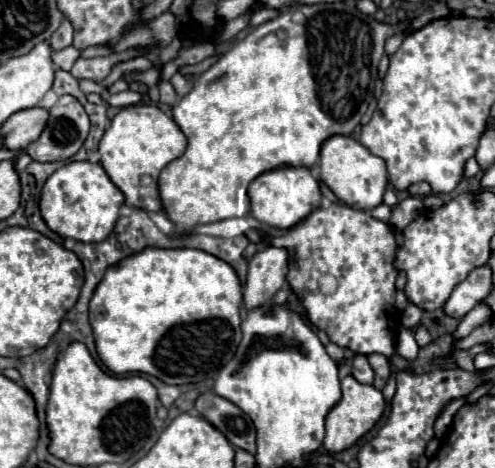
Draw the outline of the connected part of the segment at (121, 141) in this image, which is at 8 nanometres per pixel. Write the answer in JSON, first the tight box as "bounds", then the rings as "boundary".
{"bounds":[99,103,187,213],"boundary":[[[139,103],[121,109],[113,117],[111,127],[105,131],[99,143],[99,153],[101,153],[101,165],[105,167],[109,179],[123,191],[125,205],[143,211],[163,213],[163,205],[157,191],[157,177],[169,161],[185,153],[185,147],[187,147],[187,137],[171,117],[167,117],[155,105]]]}

